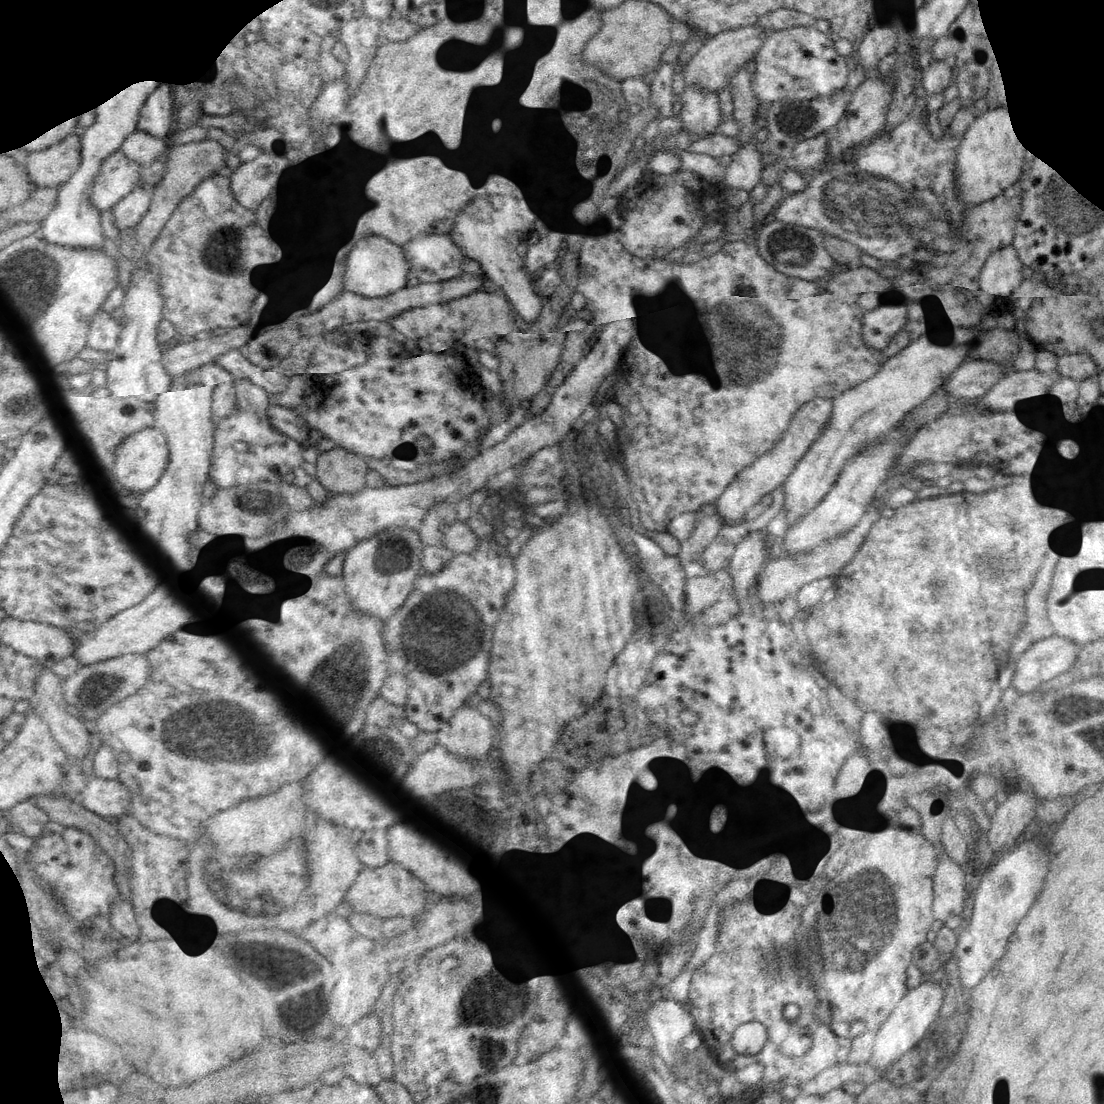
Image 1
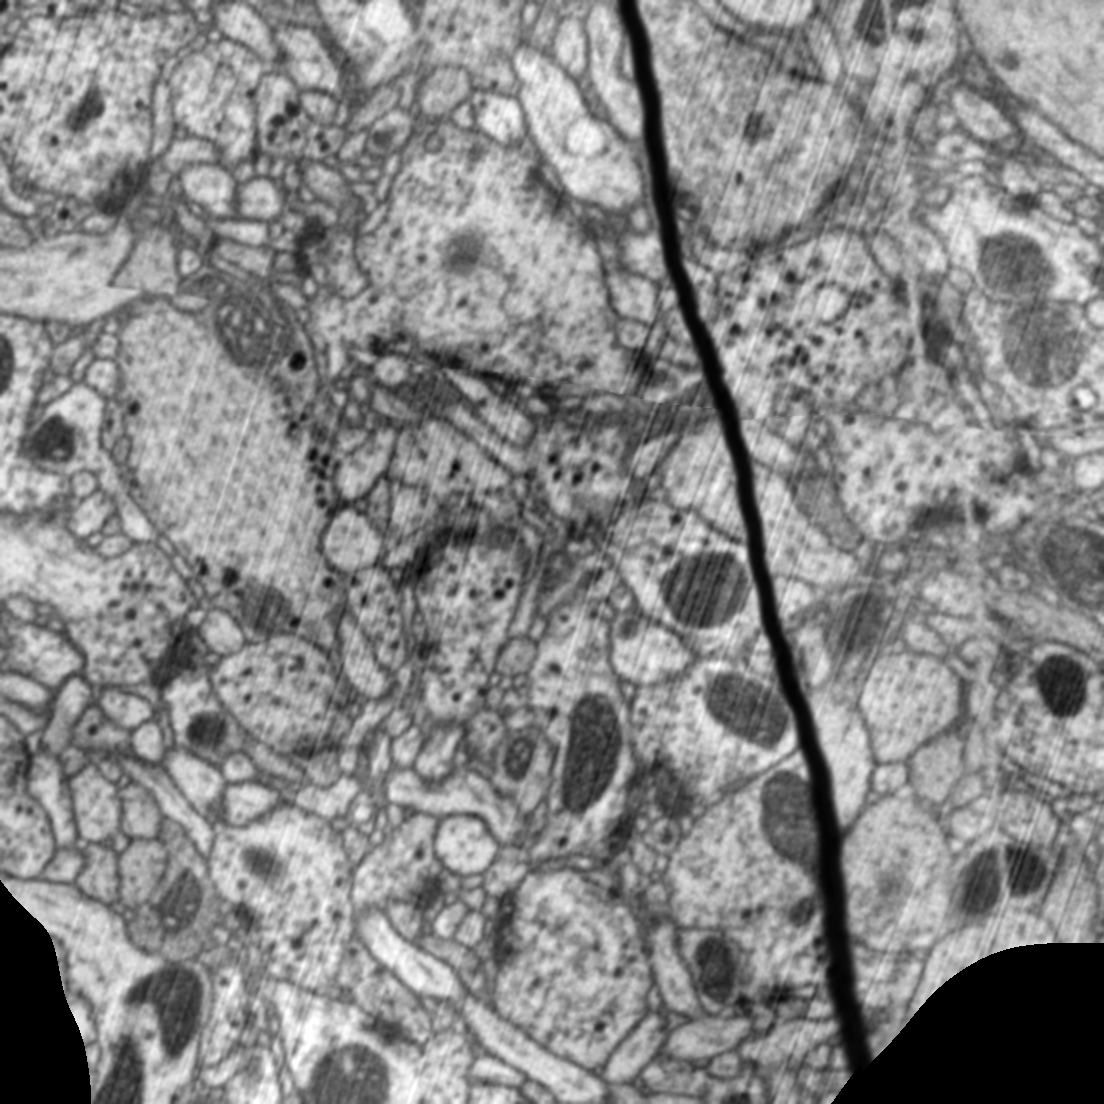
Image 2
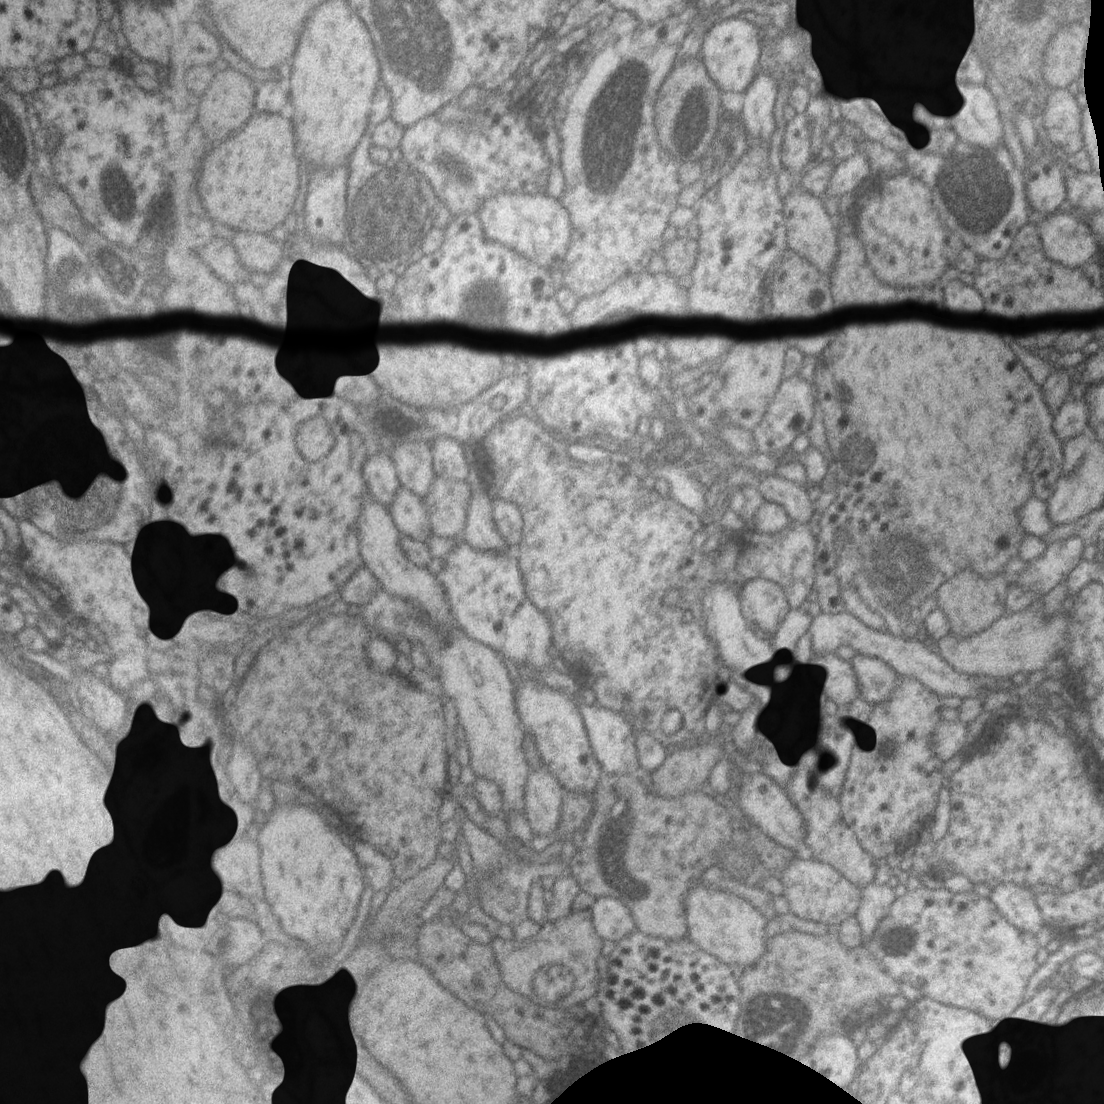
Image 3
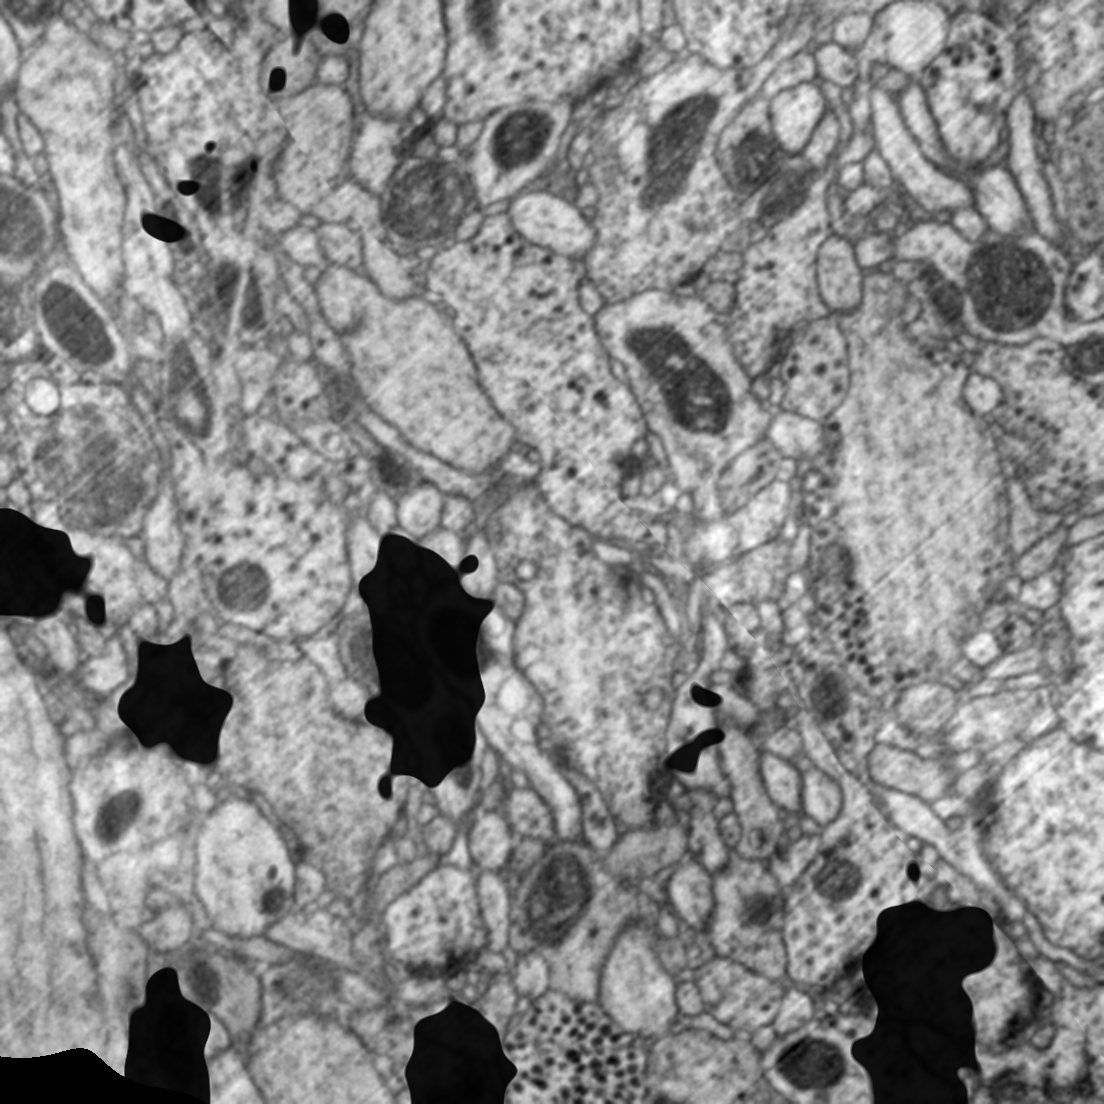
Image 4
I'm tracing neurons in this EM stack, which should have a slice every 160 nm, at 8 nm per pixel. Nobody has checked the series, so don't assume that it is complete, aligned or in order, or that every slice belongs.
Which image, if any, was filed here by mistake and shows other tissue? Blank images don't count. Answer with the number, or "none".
none

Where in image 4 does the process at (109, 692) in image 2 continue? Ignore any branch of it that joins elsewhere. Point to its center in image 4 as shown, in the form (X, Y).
(1096, 361)

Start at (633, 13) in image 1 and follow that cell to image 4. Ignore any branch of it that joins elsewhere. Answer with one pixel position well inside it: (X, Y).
(923, 709)

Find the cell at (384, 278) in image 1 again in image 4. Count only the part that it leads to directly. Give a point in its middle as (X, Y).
(799, 436)

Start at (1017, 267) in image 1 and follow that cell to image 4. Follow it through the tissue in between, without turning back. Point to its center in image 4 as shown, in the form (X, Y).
(531, 977)

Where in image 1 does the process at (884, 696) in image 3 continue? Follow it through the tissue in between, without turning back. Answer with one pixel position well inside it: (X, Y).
(723, 55)

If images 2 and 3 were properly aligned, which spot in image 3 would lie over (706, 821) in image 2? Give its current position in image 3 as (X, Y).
(508, 57)

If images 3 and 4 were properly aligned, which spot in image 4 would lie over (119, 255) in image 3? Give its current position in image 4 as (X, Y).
(190, 213)

